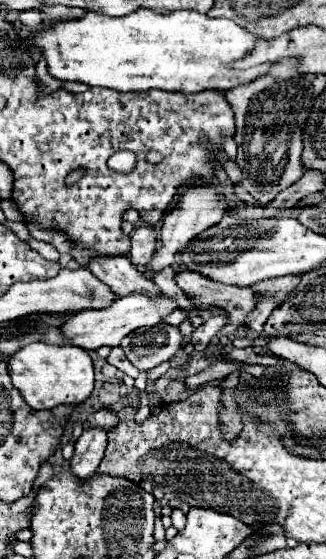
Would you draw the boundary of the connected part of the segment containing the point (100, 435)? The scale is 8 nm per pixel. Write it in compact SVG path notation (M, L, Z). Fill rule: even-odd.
M89 428L81 434L75 444L75 454L71 458L71 472L79 480L89 480L95 476L99 462L103 460L103 452L107 448L107 434L99 428Z

